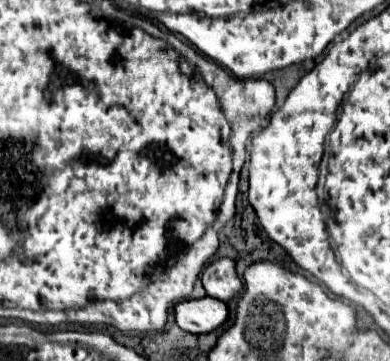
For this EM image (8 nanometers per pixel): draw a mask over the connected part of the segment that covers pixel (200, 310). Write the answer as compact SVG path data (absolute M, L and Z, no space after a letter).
M203 297L175 305L175 321L183 331L189 333L211 333L229 319L227 303Z

